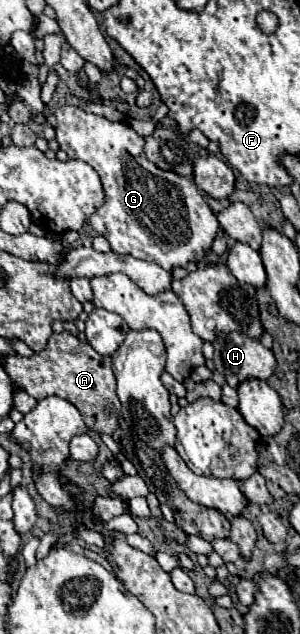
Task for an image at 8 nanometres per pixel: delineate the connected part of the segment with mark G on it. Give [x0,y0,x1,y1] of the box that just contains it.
[54,105,220,271]

